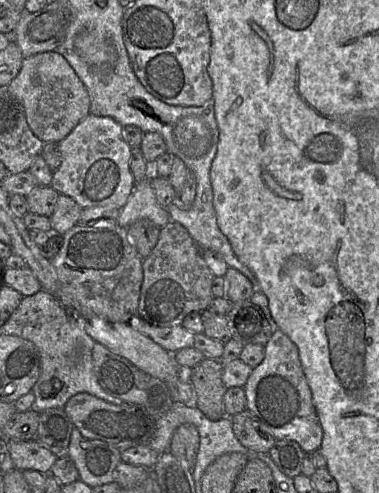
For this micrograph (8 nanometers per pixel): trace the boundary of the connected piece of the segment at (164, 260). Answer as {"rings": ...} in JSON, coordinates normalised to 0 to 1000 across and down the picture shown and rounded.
{"rings":[[[449,448],[422,467],[412,499],[393,519],[375,525],[377,570],[359,637],[364,659],[464,661],[499,635],[549,627],[565,604],[557,578],[567,560],[530,515],[525,499],[480,456]]]}

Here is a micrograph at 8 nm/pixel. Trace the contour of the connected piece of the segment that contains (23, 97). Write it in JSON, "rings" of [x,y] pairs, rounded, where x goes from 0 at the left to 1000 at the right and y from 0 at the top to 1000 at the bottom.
{"rings":[[[148,103],[66,118],[53,146],[18,178],[61,211],[77,260],[116,292],[164,286],[237,229],[237,199],[219,166],[179,124]]]}

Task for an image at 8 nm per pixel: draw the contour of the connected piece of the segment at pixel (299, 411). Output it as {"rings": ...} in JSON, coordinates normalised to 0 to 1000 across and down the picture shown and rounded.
{"rings":[[[741,669],[718,677],[697,702],[694,732],[665,751],[644,787],[649,830],[718,880],[726,892],[770,892],[807,919],[842,911],[852,874],[823,799],[805,767],[781,700]]]}

